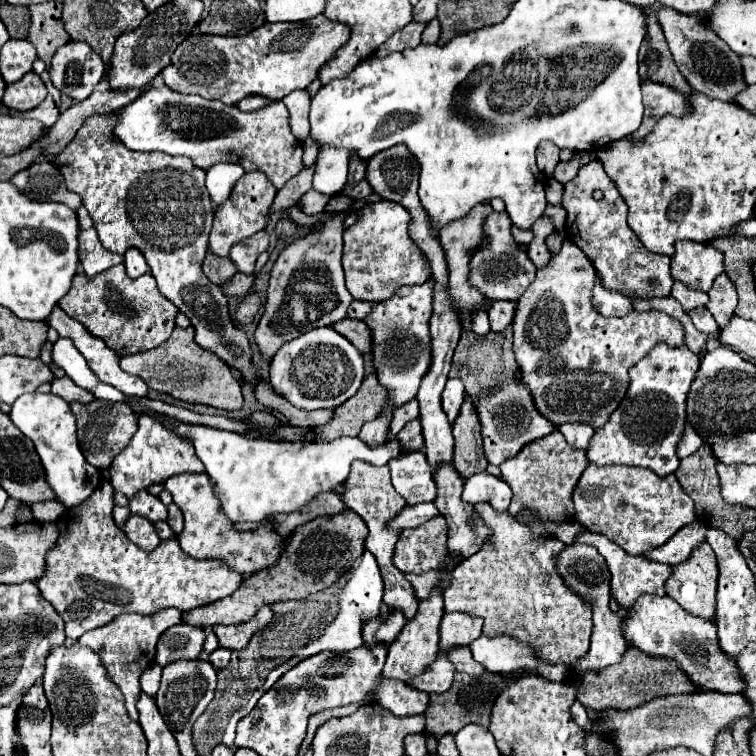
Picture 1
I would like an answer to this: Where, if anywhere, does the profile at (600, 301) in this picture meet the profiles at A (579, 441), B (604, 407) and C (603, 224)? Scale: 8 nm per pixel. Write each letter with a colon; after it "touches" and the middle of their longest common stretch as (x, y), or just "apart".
A: apart
B: touches (601, 312)
C: touches (613, 290)

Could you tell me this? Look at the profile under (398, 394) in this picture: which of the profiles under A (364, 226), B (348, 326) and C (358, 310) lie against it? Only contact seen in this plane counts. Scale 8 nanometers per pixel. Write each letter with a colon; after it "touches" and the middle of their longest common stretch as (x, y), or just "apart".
A: touches (402, 286)
B: touches (370, 334)
C: touches (370, 311)

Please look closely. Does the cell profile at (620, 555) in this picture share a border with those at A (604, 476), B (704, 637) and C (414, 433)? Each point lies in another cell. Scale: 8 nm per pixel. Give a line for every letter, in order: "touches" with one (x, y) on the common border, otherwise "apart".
A: touches (612, 541)
B: touches (650, 594)
C: apart

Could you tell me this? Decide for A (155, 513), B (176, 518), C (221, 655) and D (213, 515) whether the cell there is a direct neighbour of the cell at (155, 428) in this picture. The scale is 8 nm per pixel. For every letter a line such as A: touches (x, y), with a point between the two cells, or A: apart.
A: touches (137, 491)
B: apart
C: apart
D: touches (184, 471)

